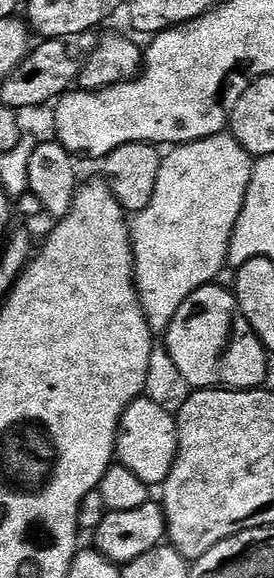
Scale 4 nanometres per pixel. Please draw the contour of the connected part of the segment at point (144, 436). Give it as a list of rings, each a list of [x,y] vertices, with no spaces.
[[[146,396],[137,398],[123,412],[121,426],[117,429],[117,453],[116,461],[126,466],[139,480],[143,480],[150,488],[157,488],[164,483],[165,478],[171,472],[173,461],[177,455],[177,423],[174,415],[164,405],[153,402]]]

